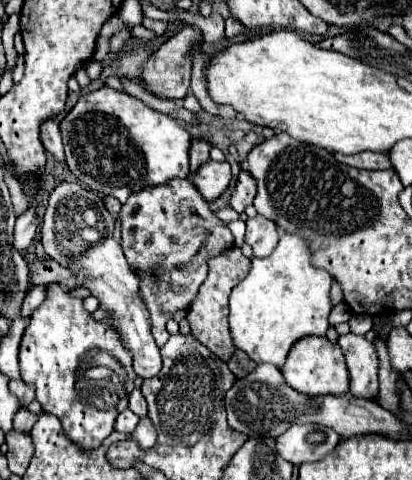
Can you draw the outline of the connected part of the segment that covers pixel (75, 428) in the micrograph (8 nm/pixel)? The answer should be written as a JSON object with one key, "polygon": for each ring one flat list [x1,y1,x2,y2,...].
{"polygon":[[51,283,47,287,47,299,31,315,31,321,21,339,19,365,21,379,27,385,35,387,41,409,57,415,63,425,65,437,83,451,97,449,103,439,111,435,115,417,119,415,119,409,127,407,129,393,133,391,135,381,135,371,131,369,131,353,121,345,119,333,115,333,115,329,107,323,93,321,83,309,81,299,69,297,67,287,59,283]]}

